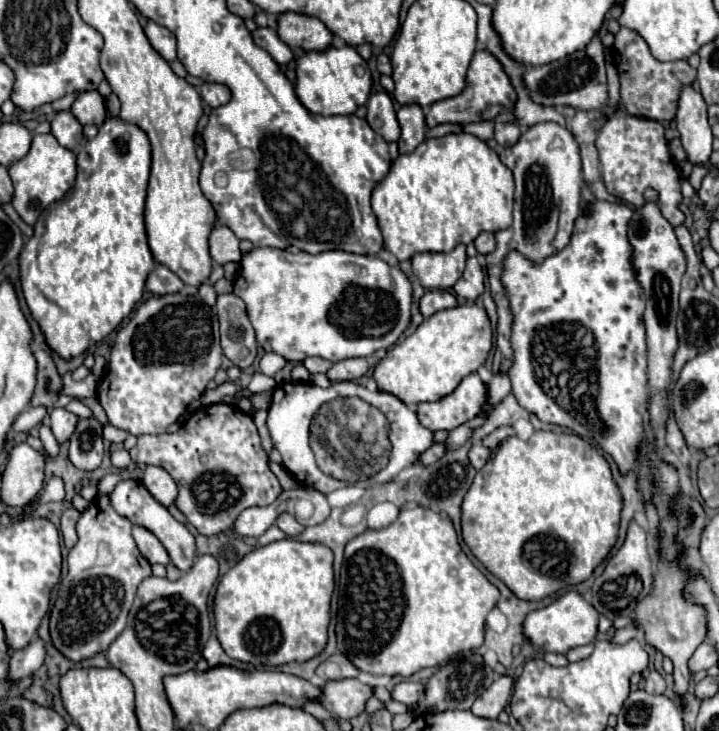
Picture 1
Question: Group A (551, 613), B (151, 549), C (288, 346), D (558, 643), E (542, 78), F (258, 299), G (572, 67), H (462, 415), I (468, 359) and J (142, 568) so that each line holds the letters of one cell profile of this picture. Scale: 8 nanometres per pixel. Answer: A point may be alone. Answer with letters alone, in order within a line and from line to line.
A D
B
C F
E G
H
I
J

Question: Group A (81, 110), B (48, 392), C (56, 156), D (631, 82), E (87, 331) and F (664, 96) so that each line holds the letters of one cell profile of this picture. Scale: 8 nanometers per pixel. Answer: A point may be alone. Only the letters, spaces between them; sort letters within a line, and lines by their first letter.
A
B
C
D F
E

